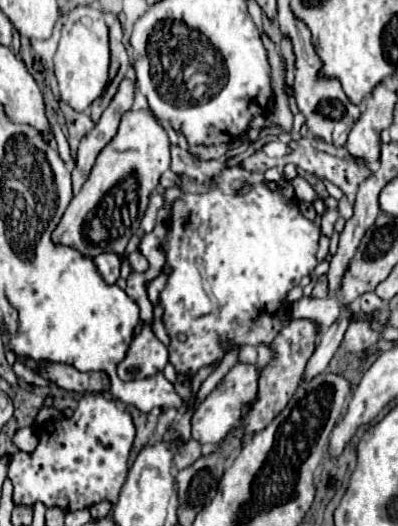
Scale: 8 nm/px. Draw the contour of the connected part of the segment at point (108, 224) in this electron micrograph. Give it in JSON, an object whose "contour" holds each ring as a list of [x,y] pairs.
{"contour":[[[127,111],[115,139],[97,157],[85,187],[71,199],[51,239],[91,259],[101,253],[123,253],[133,227],[137,229],[141,223],[151,191],[157,187],[161,173],[169,169],[169,163],[169,137],[153,115],[149,111]]]}

